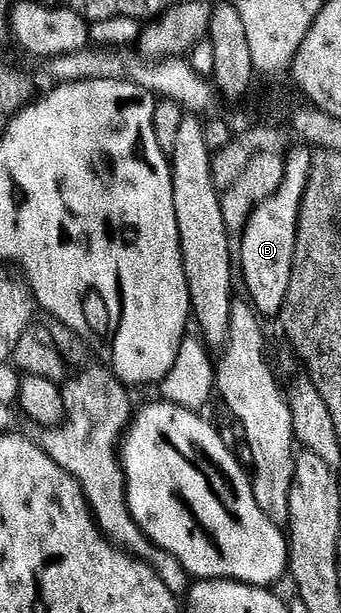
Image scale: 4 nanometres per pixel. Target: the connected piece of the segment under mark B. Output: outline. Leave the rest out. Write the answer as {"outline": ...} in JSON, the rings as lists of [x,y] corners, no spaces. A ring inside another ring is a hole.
{"outline":[[[305,144],[295,145],[285,155],[284,180],[278,191],[254,210],[245,230],[240,236],[240,282],[246,285],[249,301],[259,315],[281,315],[282,305],[288,296],[288,284],[292,280],[292,264],[296,252],[298,217],[308,188],[314,154]],[[294,150],[294,151],[293,151]]]}

